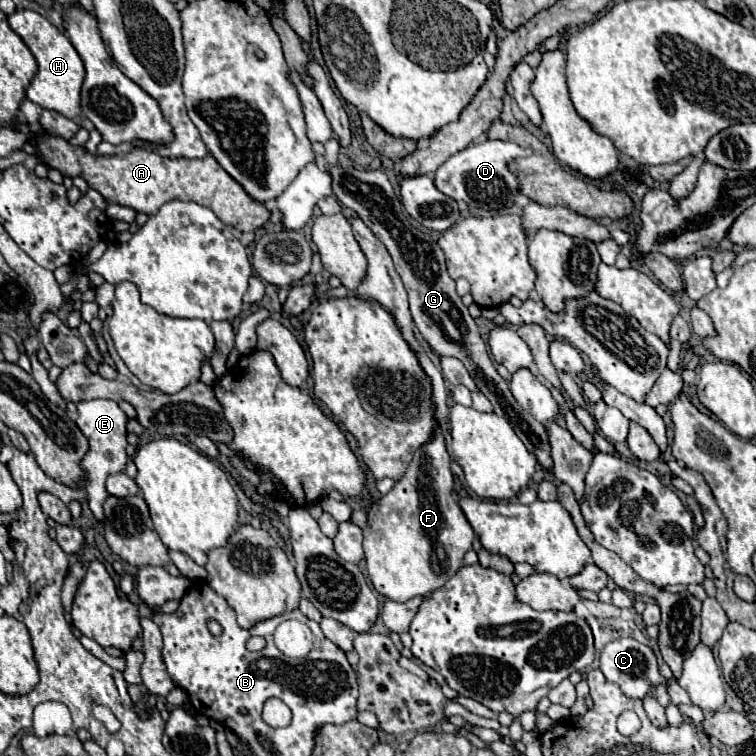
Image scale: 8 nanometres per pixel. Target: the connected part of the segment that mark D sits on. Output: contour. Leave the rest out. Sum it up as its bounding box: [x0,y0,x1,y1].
[434,140,530,210]

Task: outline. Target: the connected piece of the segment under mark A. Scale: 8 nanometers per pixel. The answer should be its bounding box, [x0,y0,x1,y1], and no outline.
[32,130,270,232]

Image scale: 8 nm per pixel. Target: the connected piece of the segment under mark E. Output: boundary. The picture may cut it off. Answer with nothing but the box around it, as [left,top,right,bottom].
[76,398,128,522]

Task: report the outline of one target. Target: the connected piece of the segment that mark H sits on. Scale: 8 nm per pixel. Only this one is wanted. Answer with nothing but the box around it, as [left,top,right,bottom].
[8,10,84,120]

